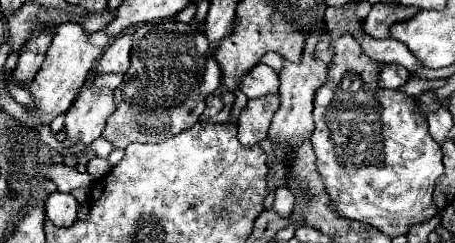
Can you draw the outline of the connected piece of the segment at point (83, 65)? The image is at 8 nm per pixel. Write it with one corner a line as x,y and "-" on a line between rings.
61,23
53,37
53,43
47,51
47,59
41,71
35,75
29,91
35,99
35,109
31,115
35,117
35,125
43,123
49,125
57,115
67,113
71,103
75,101
79,89
85,85
89,71
93,69
95,61
101,57
103,49
89,43
89,33
77,23

